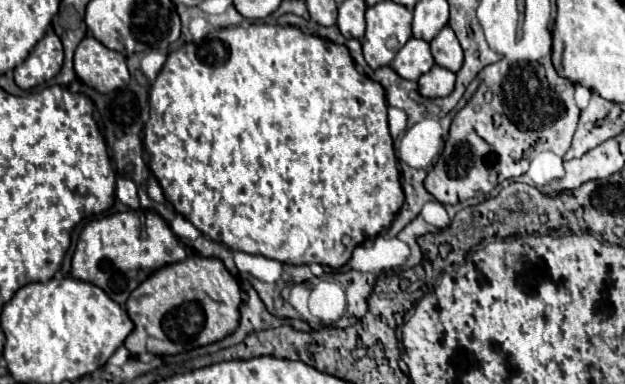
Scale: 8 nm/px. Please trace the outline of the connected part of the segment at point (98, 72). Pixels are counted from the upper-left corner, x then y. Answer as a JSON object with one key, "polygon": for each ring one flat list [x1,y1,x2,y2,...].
{"polygon":[[86,36,78,44,74,52,74,70,84,84,102,94,118,90,130,80,126,57,106,48,92,36]]}

